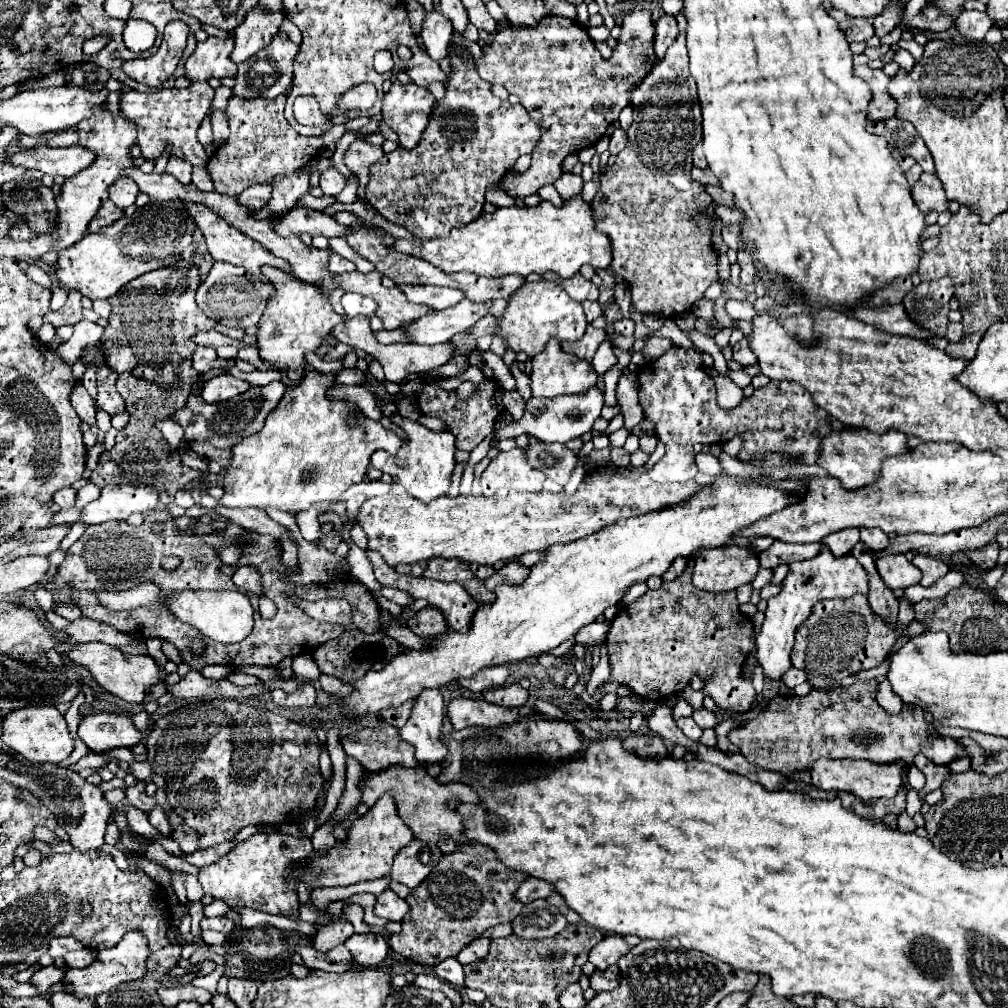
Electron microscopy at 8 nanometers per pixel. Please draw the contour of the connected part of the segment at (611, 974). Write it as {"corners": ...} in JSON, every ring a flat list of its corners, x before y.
{"corners":[[614,964,612,968,606,968,606,970,596,970,592,976,590,976,590,986,596,990,596,992,602,992,602,990,612,990,620,984,620,970,618,966]]}

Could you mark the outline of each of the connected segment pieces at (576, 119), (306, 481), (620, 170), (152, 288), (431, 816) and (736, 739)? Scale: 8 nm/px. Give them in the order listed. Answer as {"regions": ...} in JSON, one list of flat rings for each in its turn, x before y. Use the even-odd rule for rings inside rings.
{"regions":[[[632,10,624,16,622,34,614,56,604,60,588,32,570,18,544,16,536,26,498,22,494,40,484,46,484,58,476,60,478,72,490,84,502,84,516,94,530,118,542,128,542,140,532,152,532,166,524,174,508,174,500,184,510,196,530,196,562,174,562,160,582,148,594,146,608,124,616,122,628,104,628,88,652,66,654,26,648,10]],[[308,372,296,388,288,388,264,428,232,448,232,460,222,488,226,494,238,494,238,508,272,506,298,514,312,504,336,500,352,484,366,478,374,450,392,454,400,448,402,440,394,430,362,414,358,428,346,426,348,414,354,414,358,408,352,402,330,402,326,388,332,382,332,374]],[[678,34,676,42,668,48,664,60,644,78,644,82,632,92,632,104,634,104,634,122,632,126,628,128,628,146,616,156,616,162,614,166,604,174,600,176,600,192,594,196,594,200,590,202,590,208,592,208,592,218,596,222,596,230,604,232,608,238,610,238,610,244,612,244,612,264,610,268,622,276,628,284,630,284,630,292,632,292,632,304,642,312,642,314,664,314,664,318,670,318,670,316,676,316,676,314,682,314,686,310,692,308,692,304,696,300,700,300,700,296,704,296,704,292,700,290,706,290,712,282,718,282,720,276,718,276,718,268,716,268,716,260,718,260,718,254,714,252,712,248,712,242,710,242,710,230,702,230,698,228,694,222,692,222,692,214,704,214,712,202,710,194,704,190,704,186,700,186,698,182,692,180,690,176,690,170,692,170,692,148,694,148,694,142,698,144,702,140,702,114,700,114,700,104,698,104,698,96,696,96,696,84,688,72,688,50,686,50,686,36,684,34]],[[180,260,174,266,148,272,120,288,110,300,112,314,102,336,106,366,116,374,128,372,138,380,150,380,166,390,170,390,174,382,180,382,178,368,186,358,192,358,196,350,190,336,198,330,212,330,216,326,216,322,204,316,196,306,194,296,198,284,198,268]],[[422,766,416,768,388,768,384,772,368,774,366,780,366,790,390,790,394,794,398,814,404,820,406,826,412,828,414,836,424,842,444,842,444,840,454,840,458,846,468,844,470,840,464,836,464,824,462,824,462,814,458,812,458,804,480,804,480,798,476,792,460,782,448,782,448,784,438,784,432,776,426,774],[450,800,456,800,456,806,450,806]],[[858,680,846,688,812,688,806,696,774,696,760,716,728,732,728,740,732,740,742,756,750,754,752,764,784,776,812,768,818,758,862,758,880,764,904,760,912,764,916,754,924,754,934,764,948,764,960,758,960,754,968,756,958,740,932,736,920,708,904,706,900,716,888,716,876,702,876,690,878,680]]]}

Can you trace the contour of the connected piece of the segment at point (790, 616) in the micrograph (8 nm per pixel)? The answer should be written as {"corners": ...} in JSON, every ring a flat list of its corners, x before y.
{"corners":[[822,546,814,562,794,562,782,582,780,594,768,600,766,620,762,624,760,634,756,636,758,646,758,660,764,674,770,680,780,680,782,674,792,666,790,664,790,650,794,644,796,628,810,616,816,602,826,598,850,598,854,594,868,594,868,578,864,568,852,554,846,556,832,556,828,546]]}

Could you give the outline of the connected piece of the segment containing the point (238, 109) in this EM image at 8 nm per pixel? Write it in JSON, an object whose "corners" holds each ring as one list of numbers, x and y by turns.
{"corners":[[232,96,228,100,226,116,230,124,230,138,206,164,206,170,214,184,212,192,238,196,248,186,270,184,278,174,290,174,304,168,314,156,318,156,322,146,338,142,346,132,346,126,336,126,322,136,302,136,284,118,284,102,286,96,278,96,276,100,242,100]]}

